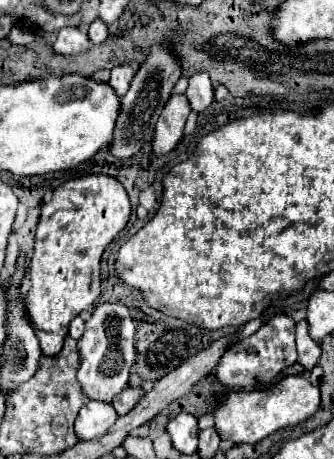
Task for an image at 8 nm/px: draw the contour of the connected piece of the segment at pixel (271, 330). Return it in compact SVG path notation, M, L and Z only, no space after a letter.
M280 313L274 319L270 319L266 325L262 325L254 335L246 337L244 341L232 345L228 353L220 359L218 367L214 369L214 377L220 385L228 389L254 389L260 385L266 385L274 381L286 367L294 365L298 355L296 355L296 345L294 345L294 319Z

